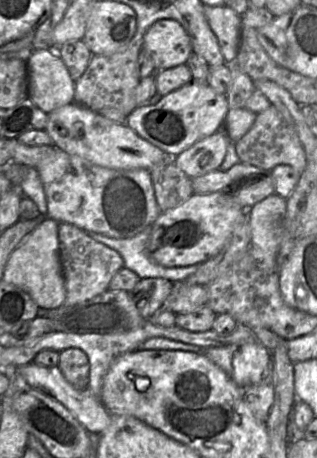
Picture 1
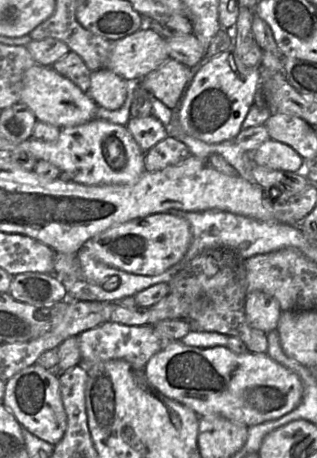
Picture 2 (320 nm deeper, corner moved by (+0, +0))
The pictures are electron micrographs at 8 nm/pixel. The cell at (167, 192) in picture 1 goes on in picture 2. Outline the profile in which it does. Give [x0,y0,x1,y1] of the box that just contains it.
[144,135,192,171]

